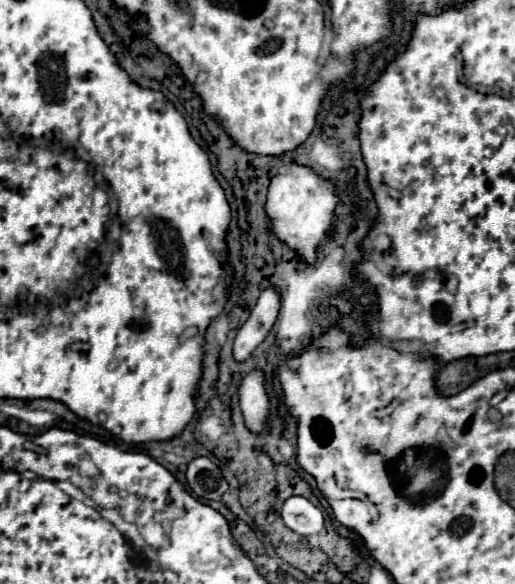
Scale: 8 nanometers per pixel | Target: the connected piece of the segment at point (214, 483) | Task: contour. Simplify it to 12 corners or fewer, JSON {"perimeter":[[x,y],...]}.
{"perimeter":[[209,458],[187,466],[187,484],[203,500],[221,500],[229,484]]}

